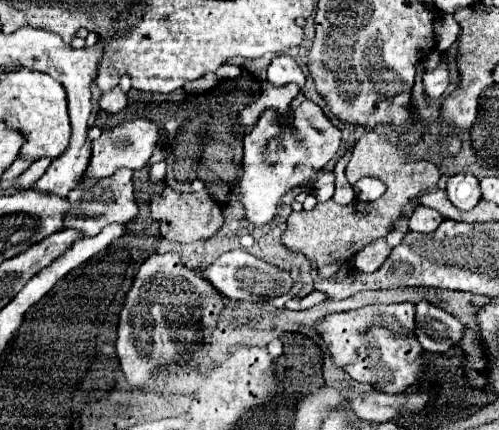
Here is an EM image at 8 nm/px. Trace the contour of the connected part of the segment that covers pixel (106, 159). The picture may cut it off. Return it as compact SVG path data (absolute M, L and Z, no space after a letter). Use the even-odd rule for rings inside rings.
M134 120L134 122L124 122L116 128L104 130L102 136L98 140L92 142L92 156L88 162L88 168L84 172L84 178L104 178L104 176L112 176L116 170L120 168L130 168L130 170L138 170L144 168L148 158L152 156L152 150L158 142L158 126L150 120Z

